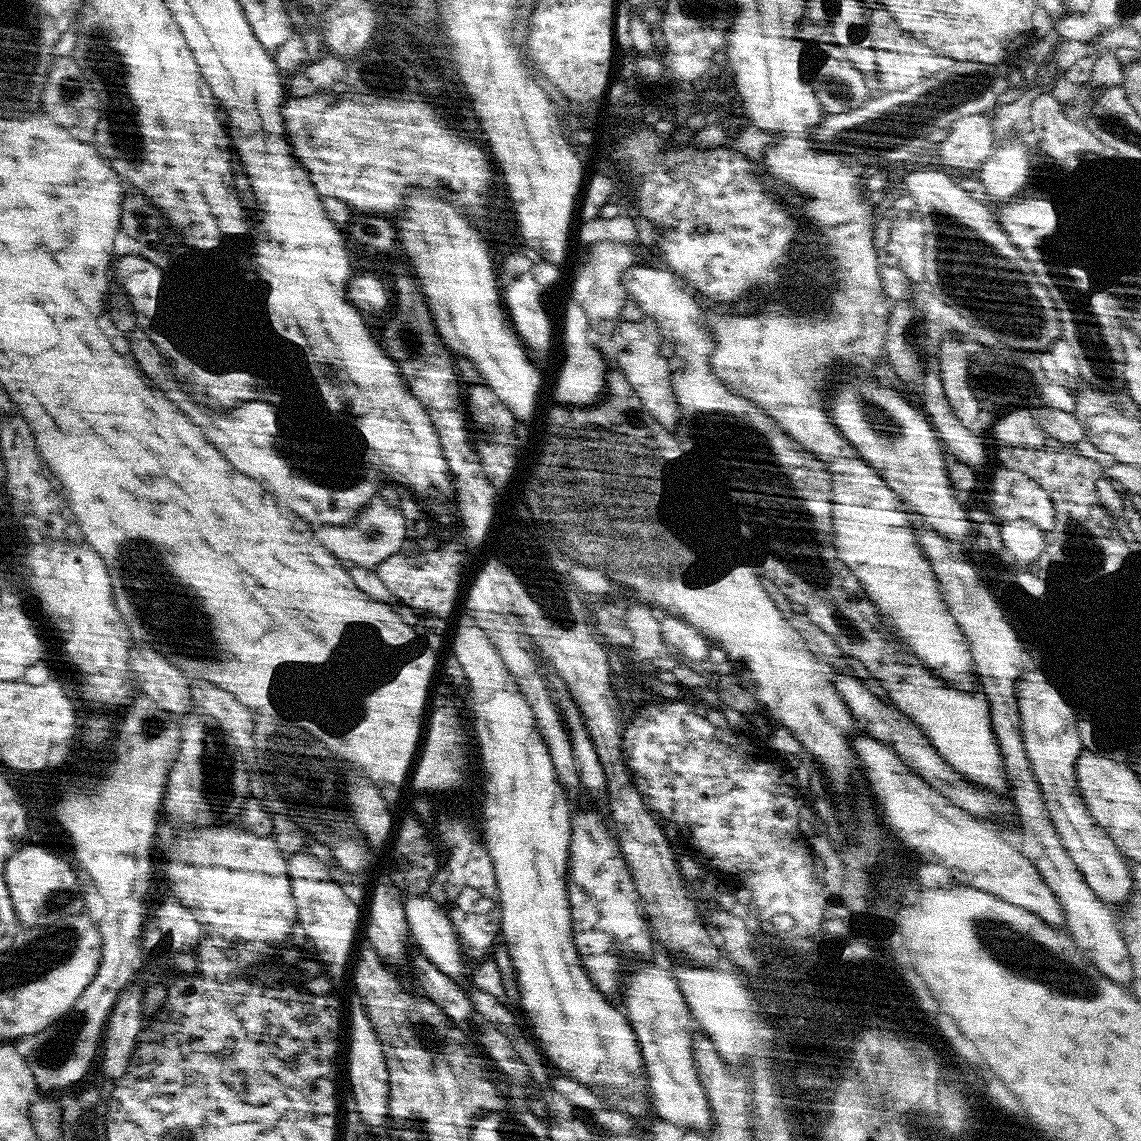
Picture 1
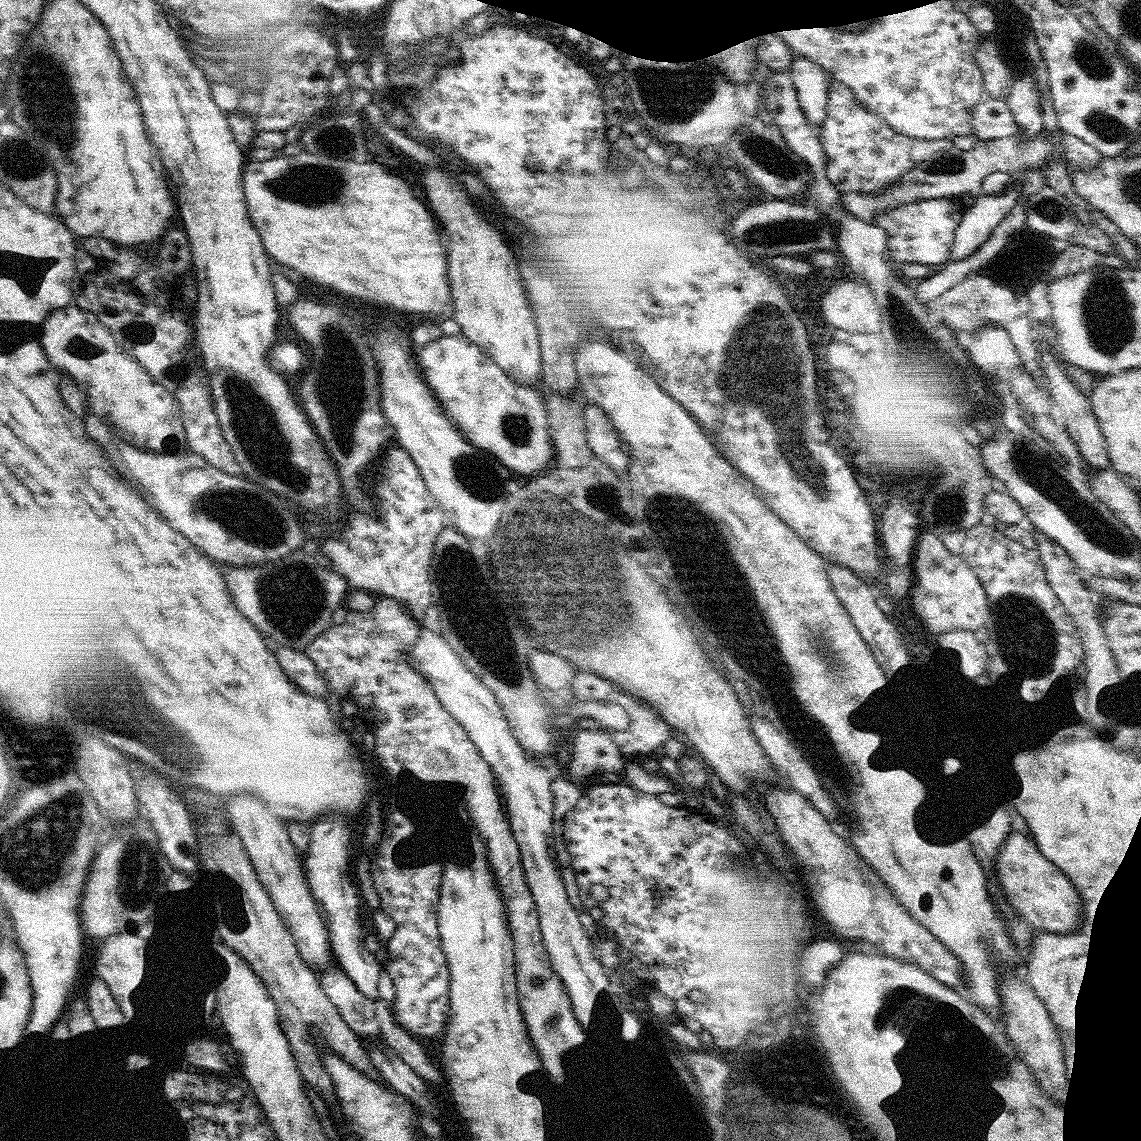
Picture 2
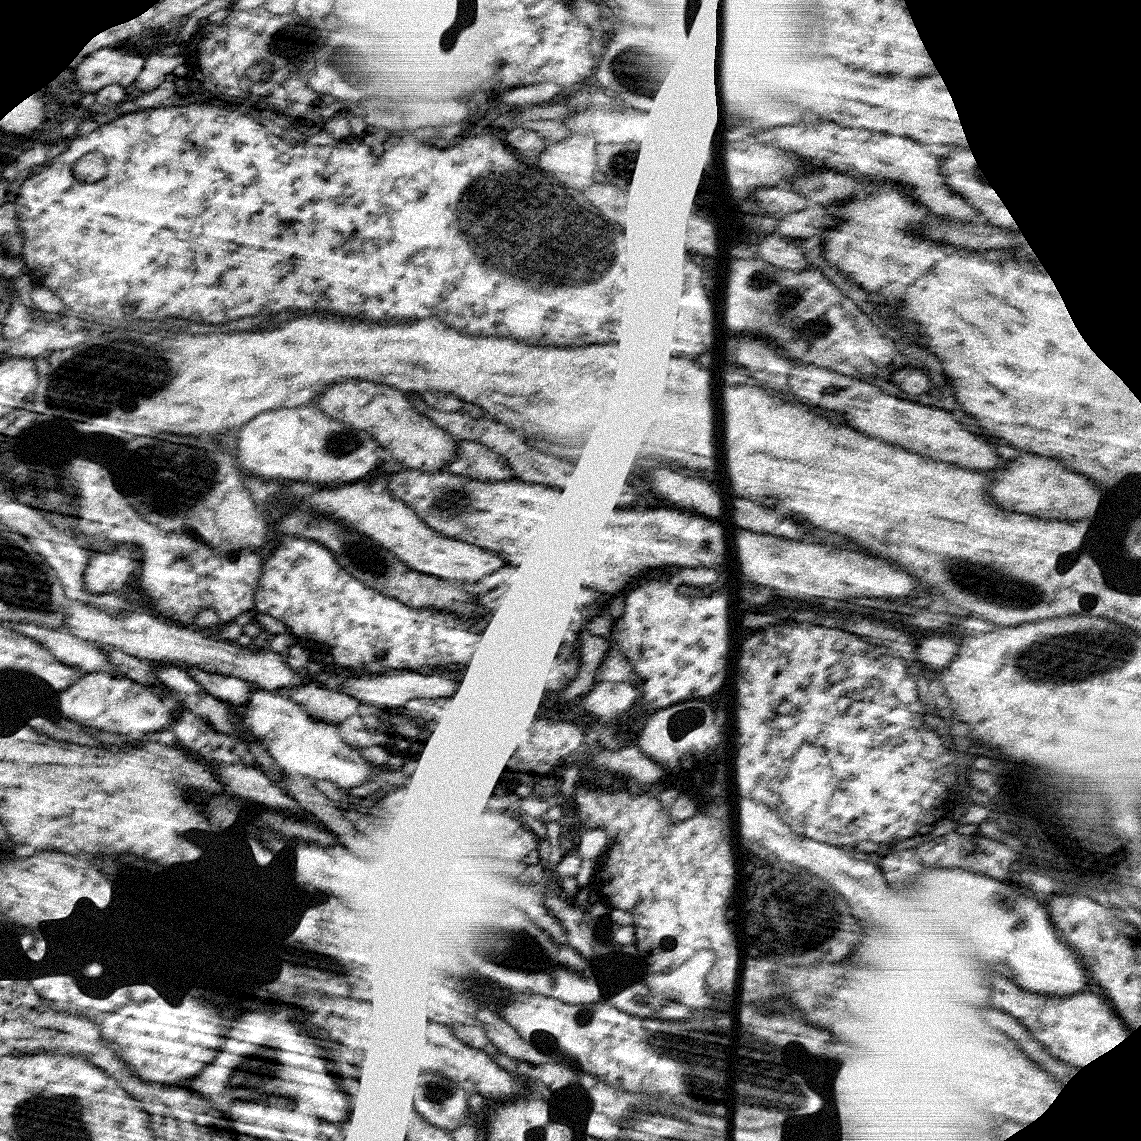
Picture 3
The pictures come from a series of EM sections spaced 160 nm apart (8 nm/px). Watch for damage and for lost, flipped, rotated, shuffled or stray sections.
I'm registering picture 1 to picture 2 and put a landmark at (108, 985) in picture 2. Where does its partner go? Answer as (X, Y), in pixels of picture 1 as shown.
(193, 921)

